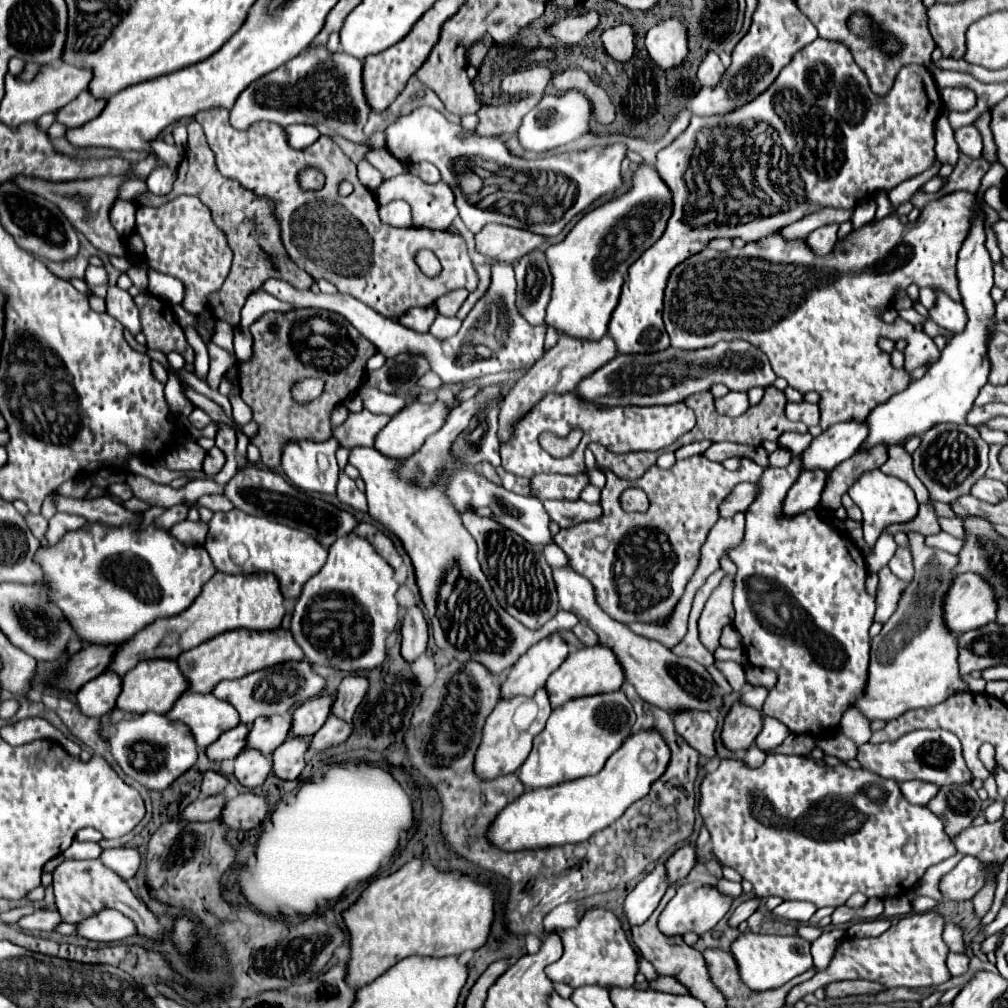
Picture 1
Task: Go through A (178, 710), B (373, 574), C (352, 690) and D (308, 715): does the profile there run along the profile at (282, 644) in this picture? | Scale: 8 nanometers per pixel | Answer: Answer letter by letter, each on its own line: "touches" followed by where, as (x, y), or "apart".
A: touches (199, 692)
B: touches (296, 643)
C: apart
D: apart

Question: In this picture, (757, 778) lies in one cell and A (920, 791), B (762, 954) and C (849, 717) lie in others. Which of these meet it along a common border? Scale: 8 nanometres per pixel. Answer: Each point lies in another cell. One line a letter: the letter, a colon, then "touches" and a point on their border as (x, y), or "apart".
A: touches (907, 799)
B: apart
C: apart

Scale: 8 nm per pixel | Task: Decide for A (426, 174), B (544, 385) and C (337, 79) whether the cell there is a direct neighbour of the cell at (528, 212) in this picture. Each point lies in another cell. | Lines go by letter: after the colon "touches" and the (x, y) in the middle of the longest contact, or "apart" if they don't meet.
A: touches (431, 163)
B: apart
C: touches (384, 140)

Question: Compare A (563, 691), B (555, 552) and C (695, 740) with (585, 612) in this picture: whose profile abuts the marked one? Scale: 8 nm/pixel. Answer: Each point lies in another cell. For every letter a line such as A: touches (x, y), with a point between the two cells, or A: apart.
A: touches (615, 658)
B: touches (562, 566)
C: touches (694, 709)

